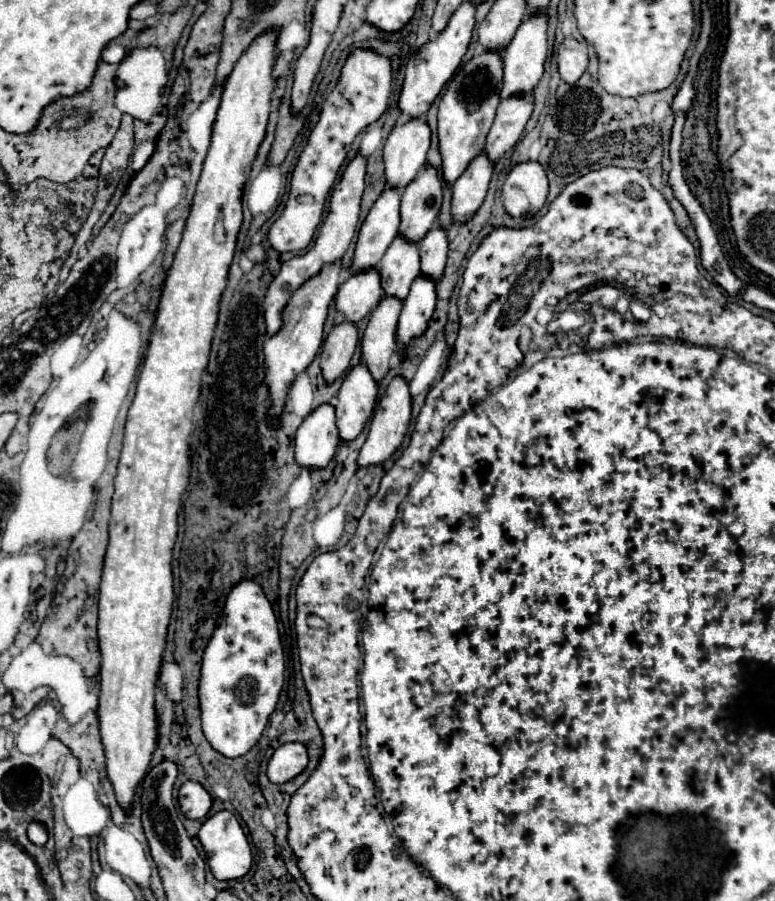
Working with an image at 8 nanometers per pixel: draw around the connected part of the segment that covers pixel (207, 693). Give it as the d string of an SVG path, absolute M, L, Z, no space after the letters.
M242 579L224 603L224 621L216 627L202 657L200 713L202 731L210 745L226 757L250 751L276 707L284 683L284 651L278 623L262 587Z

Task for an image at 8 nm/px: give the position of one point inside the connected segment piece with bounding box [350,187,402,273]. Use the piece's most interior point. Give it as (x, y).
(381, 226)

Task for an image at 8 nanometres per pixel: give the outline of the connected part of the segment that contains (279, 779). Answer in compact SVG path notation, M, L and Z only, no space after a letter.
M284 743L278 747L268 763L268 779L272 783L286 783L298 777L308 765L308 751L302 743Z

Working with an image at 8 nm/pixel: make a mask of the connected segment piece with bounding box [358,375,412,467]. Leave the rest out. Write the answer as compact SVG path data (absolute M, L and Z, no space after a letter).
M396 375L390 381L384 397L378 401L376 413L374 413L372 423L370 423L368 439L366 439L366 443L364 443L362 451L360 451L360 457L358 457L360 467L382 463L394 453L396 447L400 447L400 443L404 441L404 435L408 431L408 425L410 425L410 413L412 413L412 395L410 395L408 381L402 375Z

